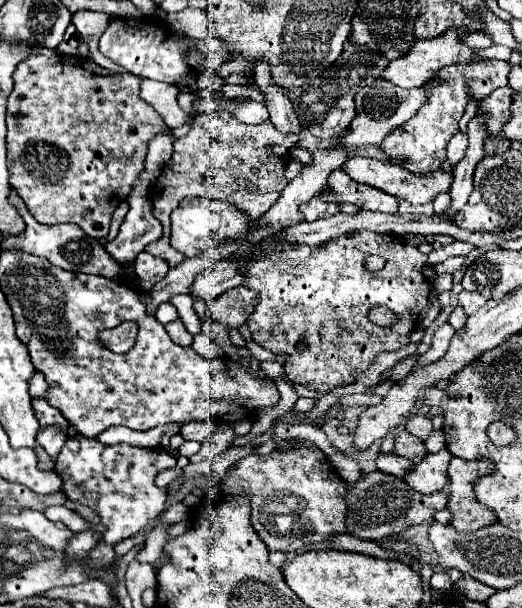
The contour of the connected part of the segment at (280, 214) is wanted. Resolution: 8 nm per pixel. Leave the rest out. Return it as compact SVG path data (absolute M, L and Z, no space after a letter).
M345 148L315 150L313 162L303 166L299 178L293 178L293 180L285 186L285 190L279 194L277 202L275 202L275 204L269 208L269 212L261 218L263 228L267 228L267 236L271 236L271 234L275 234L275 232L281 232L281 230L287 228L287 226L295 226L295 224L305 222L305 216L303 216L303 212L299 212L299 206L305 204L305 202L309 202L315 194L319 194L319 192L325 188L327 176L329 176L333 170L337 170L337 168L341 168L341 166L345 164L345 156L347 156L347 150L345 150Z

